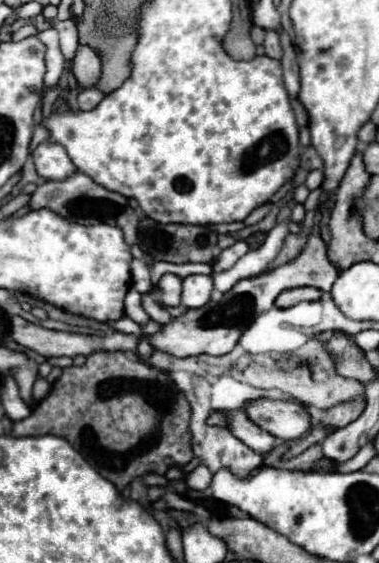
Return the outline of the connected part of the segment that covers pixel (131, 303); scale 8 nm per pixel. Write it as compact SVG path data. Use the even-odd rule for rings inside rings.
M129 289L127 297L125 297L125 315L131 317L141 327L145 327L149 323L149 315L145 313L145 309L141 305L141 293L137 293L135 289Z

